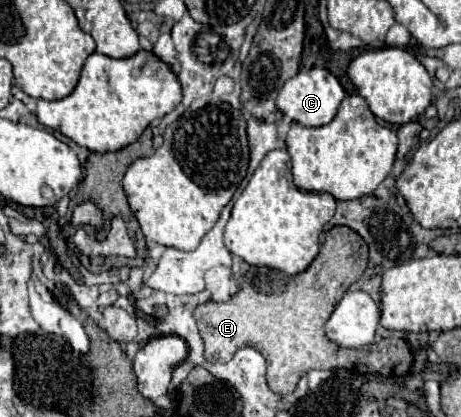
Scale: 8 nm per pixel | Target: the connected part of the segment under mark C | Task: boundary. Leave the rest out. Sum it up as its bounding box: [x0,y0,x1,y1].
[276,67,346,127]

